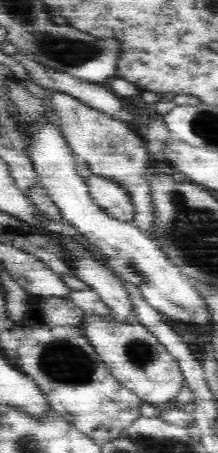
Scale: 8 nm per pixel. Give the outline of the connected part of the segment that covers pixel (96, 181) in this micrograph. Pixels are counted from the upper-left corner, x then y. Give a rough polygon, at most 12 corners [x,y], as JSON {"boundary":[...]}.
{"boundary":[[91,172],[86,181],[99,206],[133,220],[135,196],[121,178]]}

